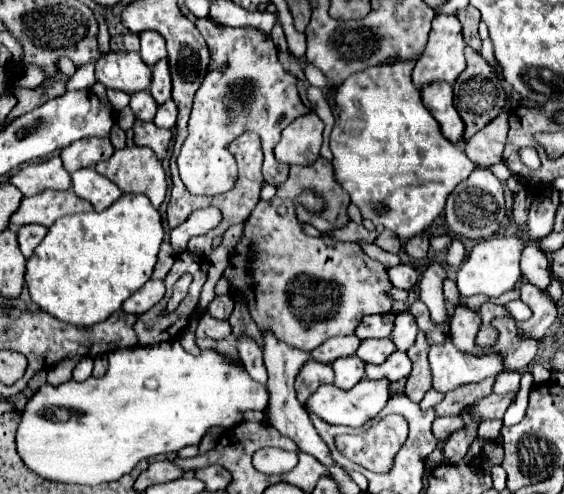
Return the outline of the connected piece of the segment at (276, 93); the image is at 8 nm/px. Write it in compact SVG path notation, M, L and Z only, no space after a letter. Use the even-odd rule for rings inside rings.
M210 16L196 18L196 28L204 36L210 48L210 66L202 86L196 92L194 108L188 122L188 136L182 144L178 156L178 168L184 186L190 194L216 196L234 187L238 177L238 167L234 156L220 146L220 142L232 142L246 130L258 132L264 148L264 180L272 186L282 184L288 178L288 164L274 158L274 146L280 140L280 132L302 114L310 112L304 100L304 84L288 74L280 60L278 48L272 36L254 26L224 26L212 24ZM220 104L240 104L234 116L220 116Z

